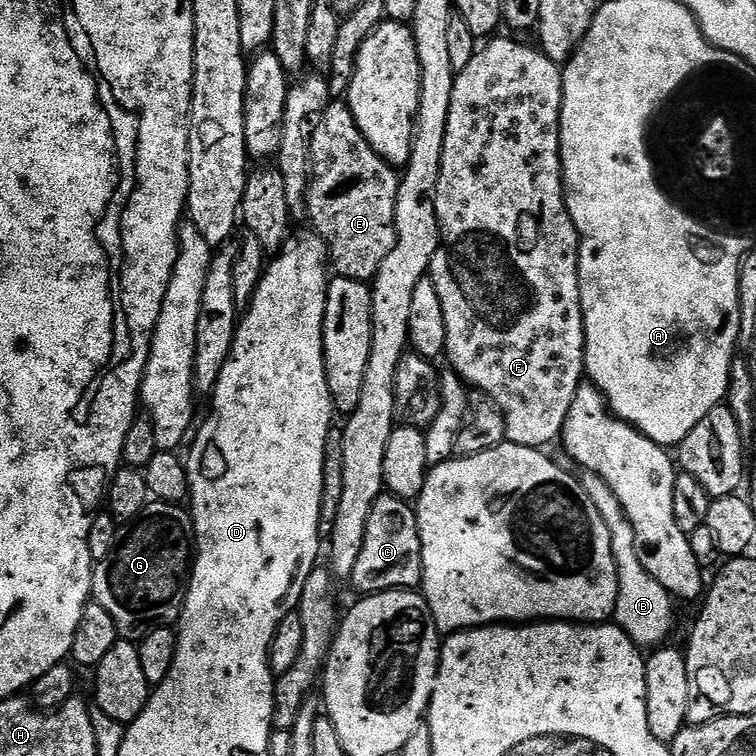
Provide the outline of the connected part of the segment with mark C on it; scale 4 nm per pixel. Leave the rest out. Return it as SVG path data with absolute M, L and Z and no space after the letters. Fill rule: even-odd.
M381 494L374 502L374 510L370 510L370 518L366 522L366 539L362 542L362 554L358 554L358 562L354 565L350 583L360 591L360 594L375 594L416 590L421 587L423 578L422 542L418 534L415 507L409 501L400 499L399 496Z

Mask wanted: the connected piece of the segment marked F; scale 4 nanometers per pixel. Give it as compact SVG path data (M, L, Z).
M492 38L488 44L479 49L474 58L470 58L470 66L456 74L454 82L454 94L450 94L450 118L446 122L446 142L442 146L442 170L438 174L438 190L436 191L436 213L440 223L440 244L434 250L434 258L430 269L430 278L438 290L438 298L442 302L442 314L446 318L446 360L449 360L451 371L455 372L469 389L483 392L487 399L498 405L504 413L506 422L507 443L526 446L527 448L547 449L551 440L559 441L564 431L564 423L570 414L570 406L574 402L574 394L579 390L585 379L584 370L584 315L580 305L580 279L578 278L578 253L580 250L580 236L576 233L574 222L568 213L568 207L564 201L564 171L560 168L560 111L562 110L562 98L564 97L564 74L561 65L550 62L546 54L539 47L528 44L519 44L516 40L496 40Z

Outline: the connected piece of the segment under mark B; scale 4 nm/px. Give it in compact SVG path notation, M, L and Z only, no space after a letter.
M584 472L582 483L590 502L594 502L594 510L606 522L606 530L610 530L610 542L614 550L614 562L618 570L618 602L614 613L615 624L629 636L641 650L652 650L663 645L664 640L672 632L672 604L674 597L657 582L642 566L636 549L634 530L622 510L622 502L614 496L614 490L598 478L598 474Z

